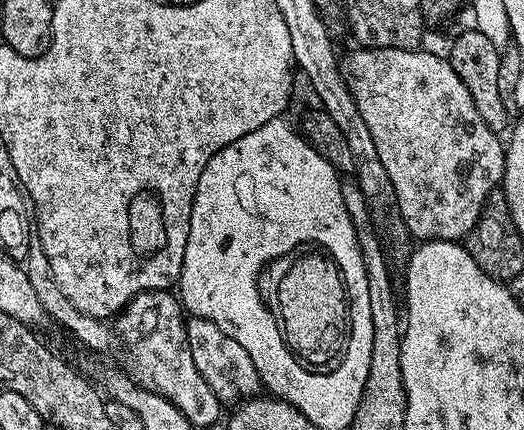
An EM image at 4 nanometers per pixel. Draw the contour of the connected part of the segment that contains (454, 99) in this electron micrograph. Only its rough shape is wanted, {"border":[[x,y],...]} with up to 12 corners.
{"border":[[357,47],[344,82],[409,237],[463,241],[506,148],[445,57]]}

